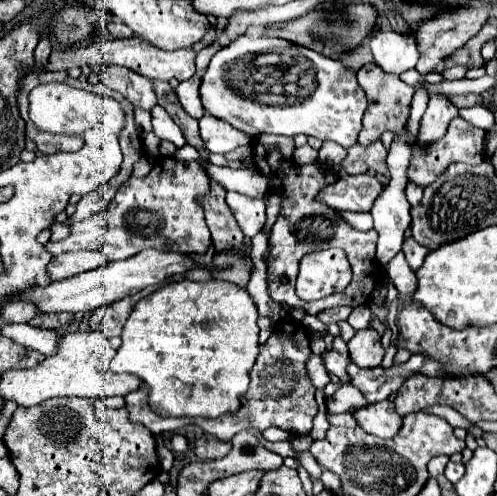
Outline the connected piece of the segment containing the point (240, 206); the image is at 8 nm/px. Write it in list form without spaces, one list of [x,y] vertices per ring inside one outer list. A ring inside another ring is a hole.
[[[228,192],[226,202],[246,238],[252,238],[254,234],[258,234],[264,228],[264,222],[266,222],[264,200],[248,198],[238,192]]]

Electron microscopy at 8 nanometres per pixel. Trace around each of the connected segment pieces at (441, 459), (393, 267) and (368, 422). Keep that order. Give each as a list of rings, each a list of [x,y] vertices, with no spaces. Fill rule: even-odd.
[[[438,456],[438,458],[432,458],[432,460],[430,460],[430,464],[428,464],[430,474],[434,474],[434,478],[438,478],[440,474],[444,474],[446,462],[448,462],[448,456]]]
[[[398,252],[388,266],[384,266],[384,274],[390,278],[390,282],[396,286],[396,290],[404,296],[412,294],[416,290],[416,276],[412,272],[412,268],[406,262],[404,252]]]
[[[390,400],[368,404],[368,408],[356,408],[352,416],[364,432],[382,438],[392,438],[402,426],[402,416],[396,414]]]

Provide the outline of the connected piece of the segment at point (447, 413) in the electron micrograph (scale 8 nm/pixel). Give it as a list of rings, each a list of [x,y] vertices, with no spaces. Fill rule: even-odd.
[[[432,406],[432,408],[424,410],[424,412],[430,412],[430,414],[438,414],[438,416],[442,416],[442,418],[448,420],[454,428],[456,428],[456,426],[460,426],[460,428],[464,428],[464,430],[472,430],[472,428],[476,428],[472,422],[464,420],[454,408],[448,408],[448,406]]]

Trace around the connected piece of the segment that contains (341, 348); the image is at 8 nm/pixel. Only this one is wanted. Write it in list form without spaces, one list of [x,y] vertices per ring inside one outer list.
[[[336,336],[332,340],[332,348],[326,348],[322,352],[322,360],[326,364],[326,370],[334,376],[340,378],[340,382],[350,382],[348,374],[346,374],[346,366],[350,364],[350,356],[348,356],[348,348],[346,348],[346,342]]]

